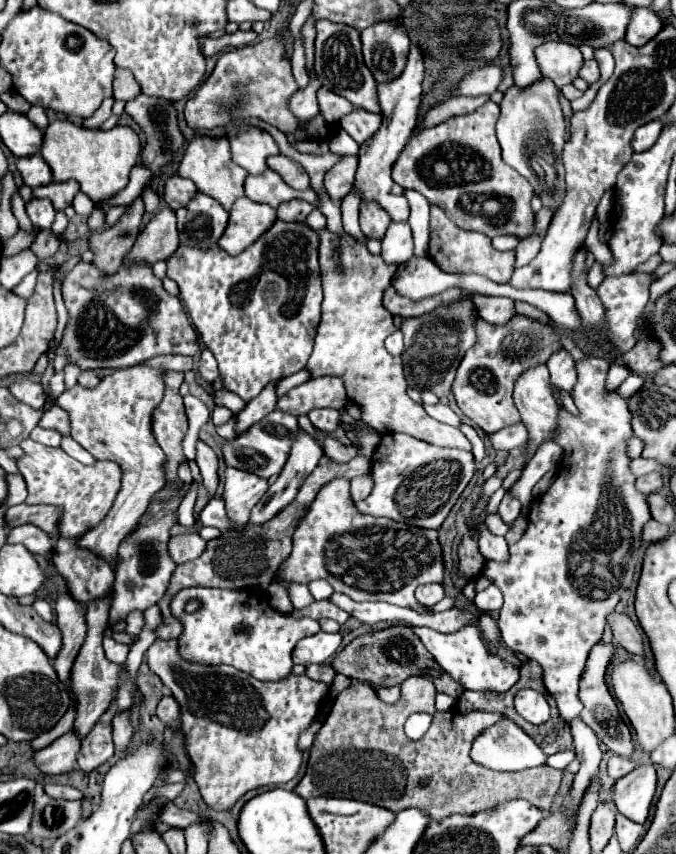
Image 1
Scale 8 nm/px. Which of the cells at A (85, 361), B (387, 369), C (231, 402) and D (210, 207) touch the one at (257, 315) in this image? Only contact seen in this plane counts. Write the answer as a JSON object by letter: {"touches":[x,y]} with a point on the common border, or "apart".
{"A":{"touches":[190,321]},"B":{"touches":[322,297]},"C":{"touches":[235,393]},"D":{"touches":[198,248]}}

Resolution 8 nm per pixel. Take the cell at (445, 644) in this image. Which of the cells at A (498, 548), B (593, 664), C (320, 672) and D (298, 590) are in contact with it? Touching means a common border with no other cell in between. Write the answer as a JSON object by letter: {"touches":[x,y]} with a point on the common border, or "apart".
{"A":"apart","B":"apart","C":"apart","D":"apart"}

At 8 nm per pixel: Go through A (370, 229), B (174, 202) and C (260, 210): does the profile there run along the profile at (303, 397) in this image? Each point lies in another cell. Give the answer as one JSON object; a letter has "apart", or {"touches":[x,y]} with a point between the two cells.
{"A":"apart","B":"apart","C":"apart"}

